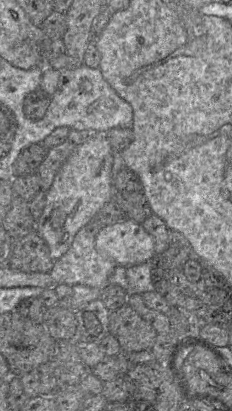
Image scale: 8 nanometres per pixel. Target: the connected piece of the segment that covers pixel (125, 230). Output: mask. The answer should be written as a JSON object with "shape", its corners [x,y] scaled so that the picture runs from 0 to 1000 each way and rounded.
{"shape":[[[526,533],[448,550],[414,572],[414,603],[509,645],[573,647],[668,623],[664,582],[612,543]]]}

